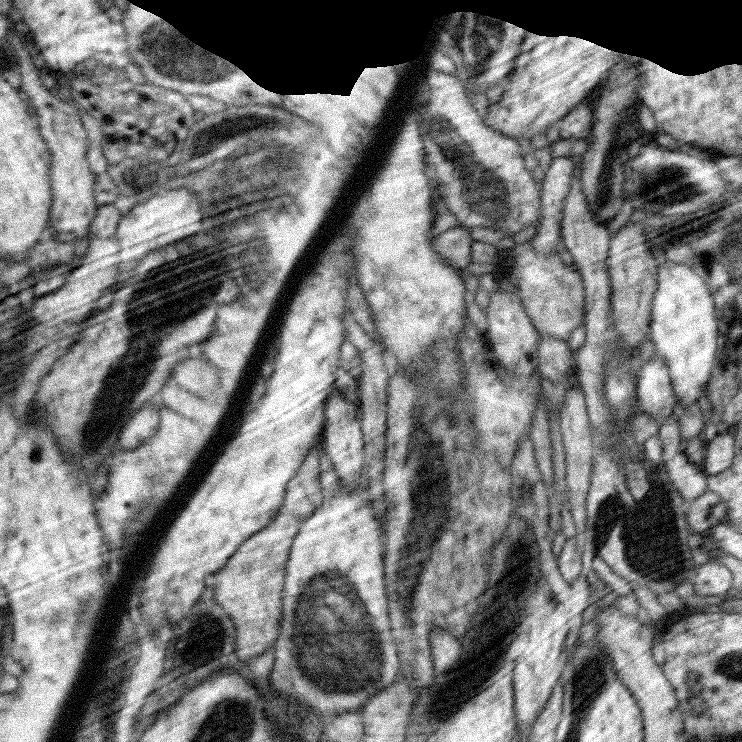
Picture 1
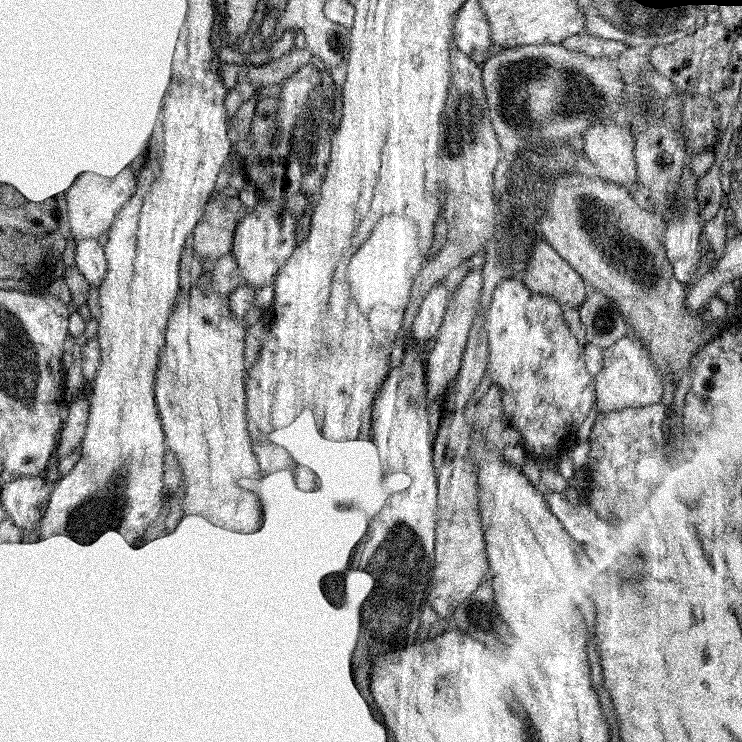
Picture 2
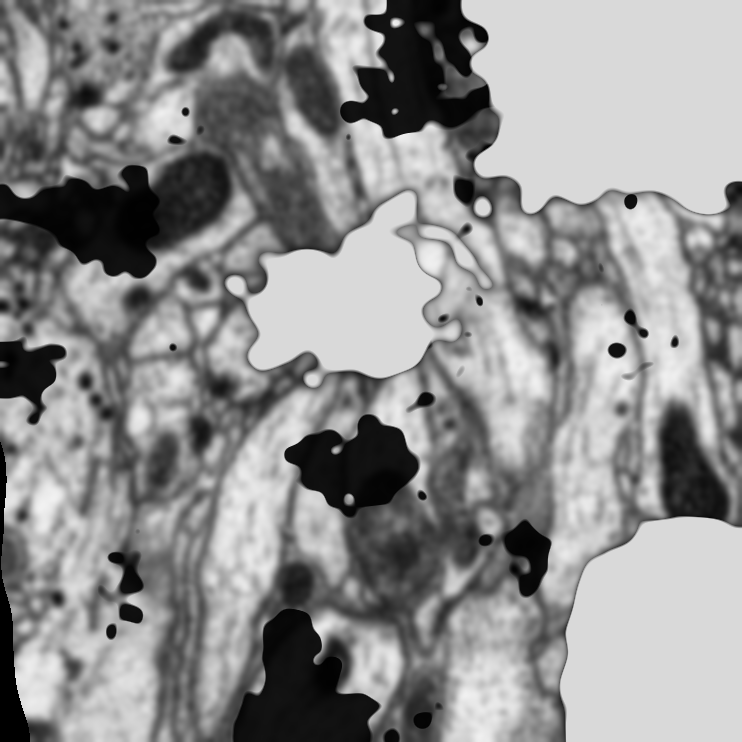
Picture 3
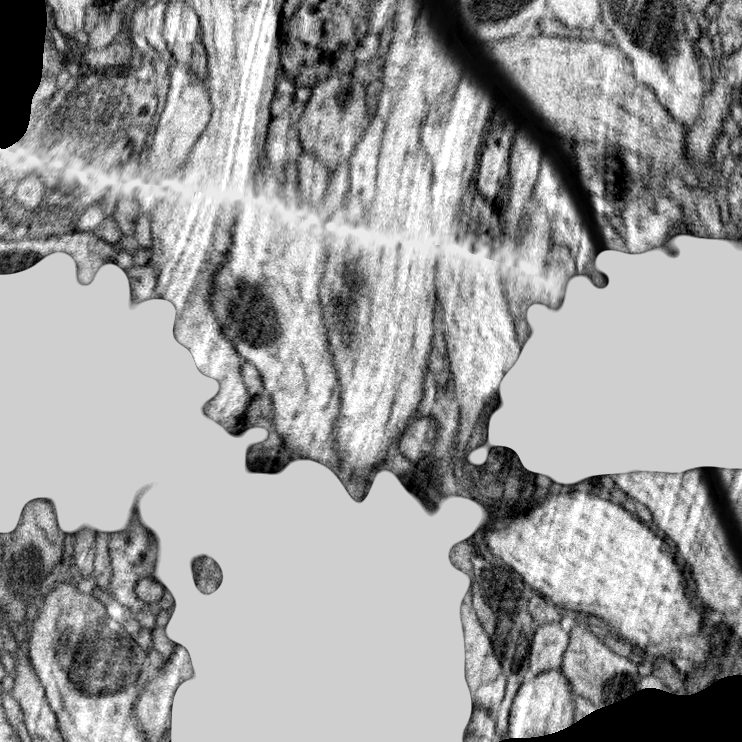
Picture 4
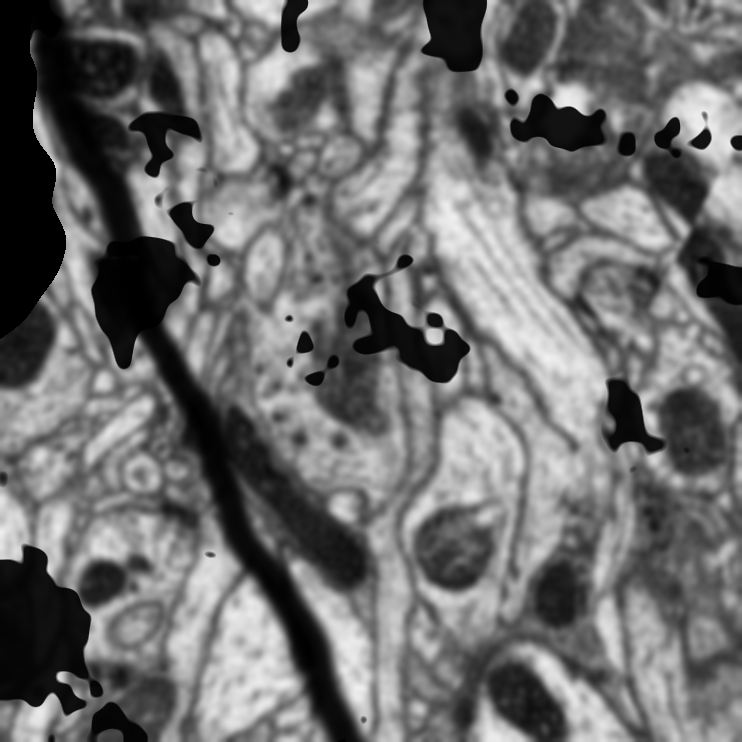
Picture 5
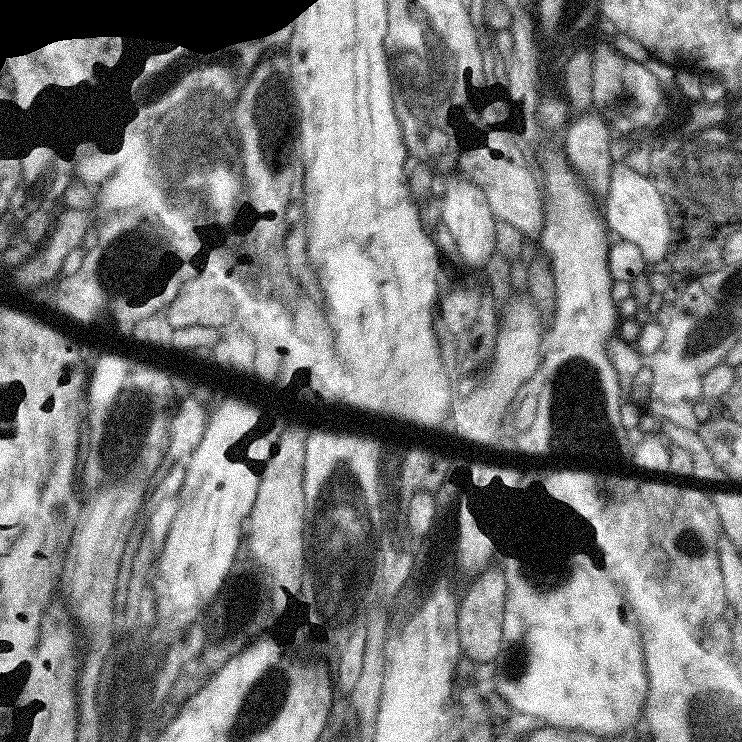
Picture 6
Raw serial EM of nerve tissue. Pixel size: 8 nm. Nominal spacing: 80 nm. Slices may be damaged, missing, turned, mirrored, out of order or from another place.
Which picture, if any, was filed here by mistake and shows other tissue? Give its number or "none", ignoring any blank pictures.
none

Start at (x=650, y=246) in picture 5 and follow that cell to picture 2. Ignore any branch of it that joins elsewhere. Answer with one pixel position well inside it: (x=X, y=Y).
(x=546, y=273)

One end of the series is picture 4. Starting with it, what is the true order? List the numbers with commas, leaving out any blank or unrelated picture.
4, 2, 3, 6, 1, 5

